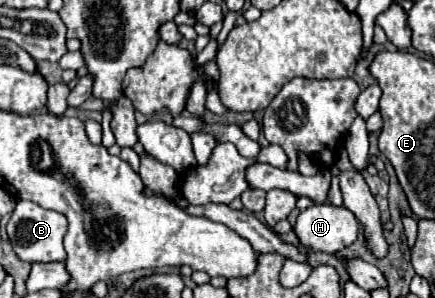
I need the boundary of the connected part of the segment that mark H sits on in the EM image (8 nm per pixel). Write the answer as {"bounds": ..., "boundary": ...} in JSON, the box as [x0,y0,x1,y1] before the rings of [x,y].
{"bounds":[294,204,360,254],"boundary":[[[314,204],[302,210],[294,226],[294,232],[304,248],[326,254],[334,254],[354,244],[358,230],[360,224],[348,208],[326,204]]]}

